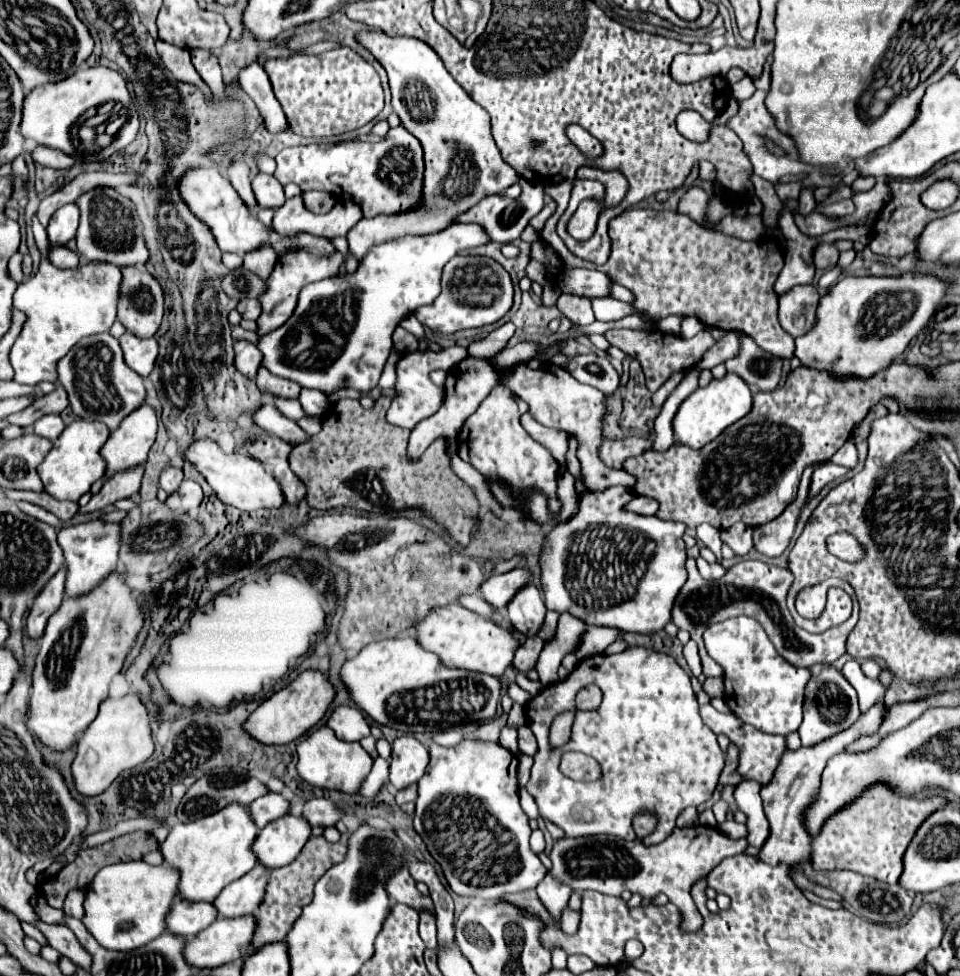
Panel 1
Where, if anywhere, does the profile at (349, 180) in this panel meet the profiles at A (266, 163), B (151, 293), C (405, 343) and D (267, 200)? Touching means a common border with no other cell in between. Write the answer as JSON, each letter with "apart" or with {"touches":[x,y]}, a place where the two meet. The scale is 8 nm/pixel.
{"A":{"touches":[276,166]},"B":"apart","C":"apart","D":{"touches":[278,180]}}

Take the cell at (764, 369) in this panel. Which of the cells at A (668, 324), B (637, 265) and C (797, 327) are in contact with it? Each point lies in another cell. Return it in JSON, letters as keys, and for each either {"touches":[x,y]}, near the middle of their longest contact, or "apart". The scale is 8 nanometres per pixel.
{"A":"apart","B":{"touches":[760,346]},"C":"apart"}

